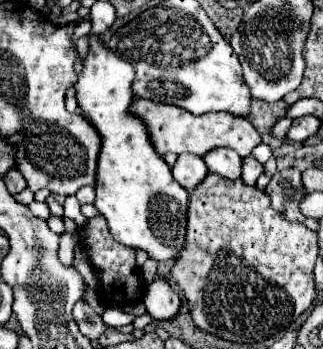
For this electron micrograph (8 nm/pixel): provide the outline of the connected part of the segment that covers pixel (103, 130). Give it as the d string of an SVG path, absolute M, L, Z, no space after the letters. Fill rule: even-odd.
M92 35L90 51L74 89L84 119L92 123L102 141L96 167L94 207L108 221L108 229L118 243L144 249L156 261L176 259L184 245L190 195L174 181L166 161L158 157L148 125L130 111L134 103L131 89L134 78L133 66L112 55L108 45Z

